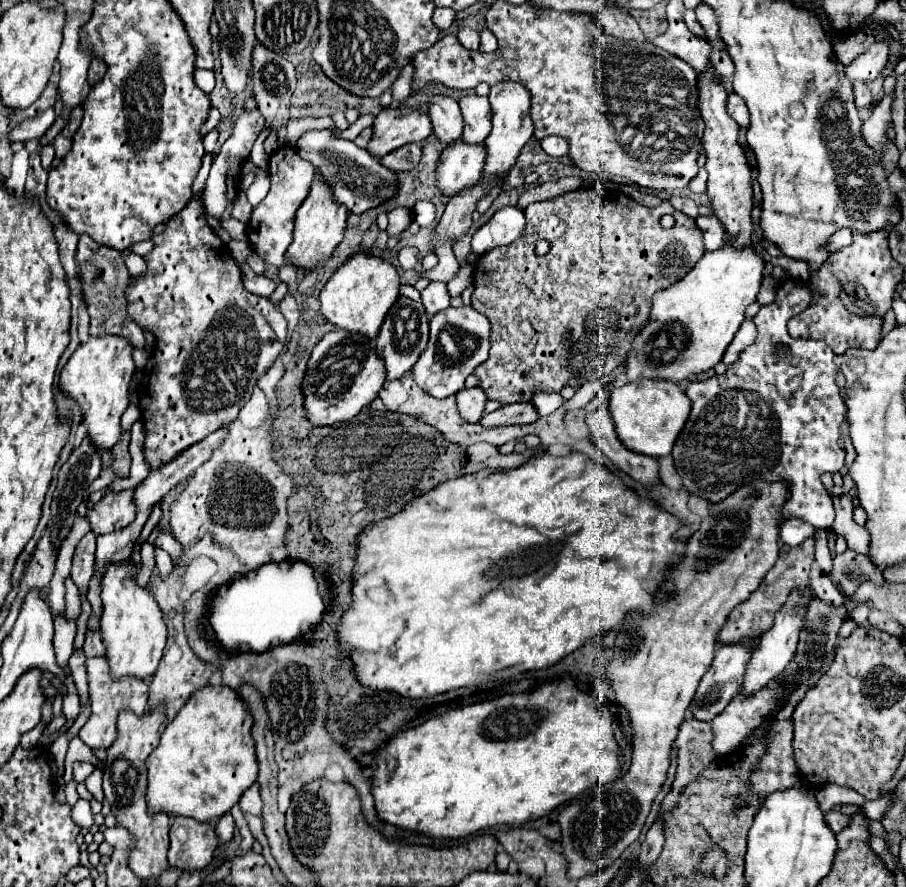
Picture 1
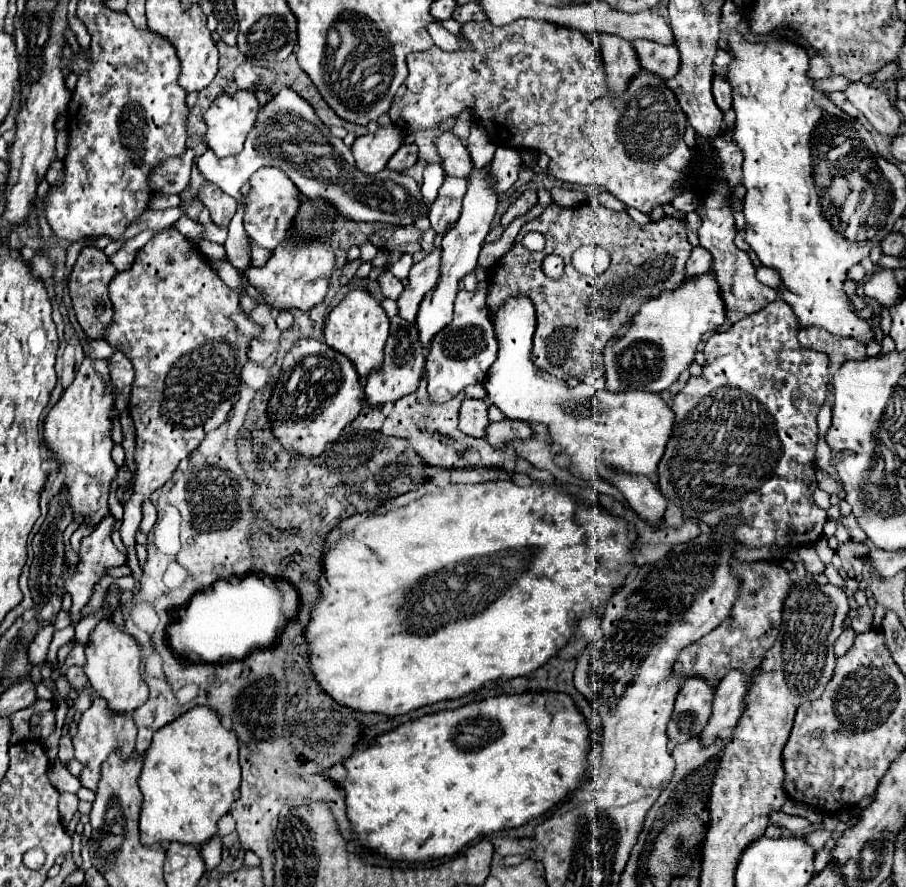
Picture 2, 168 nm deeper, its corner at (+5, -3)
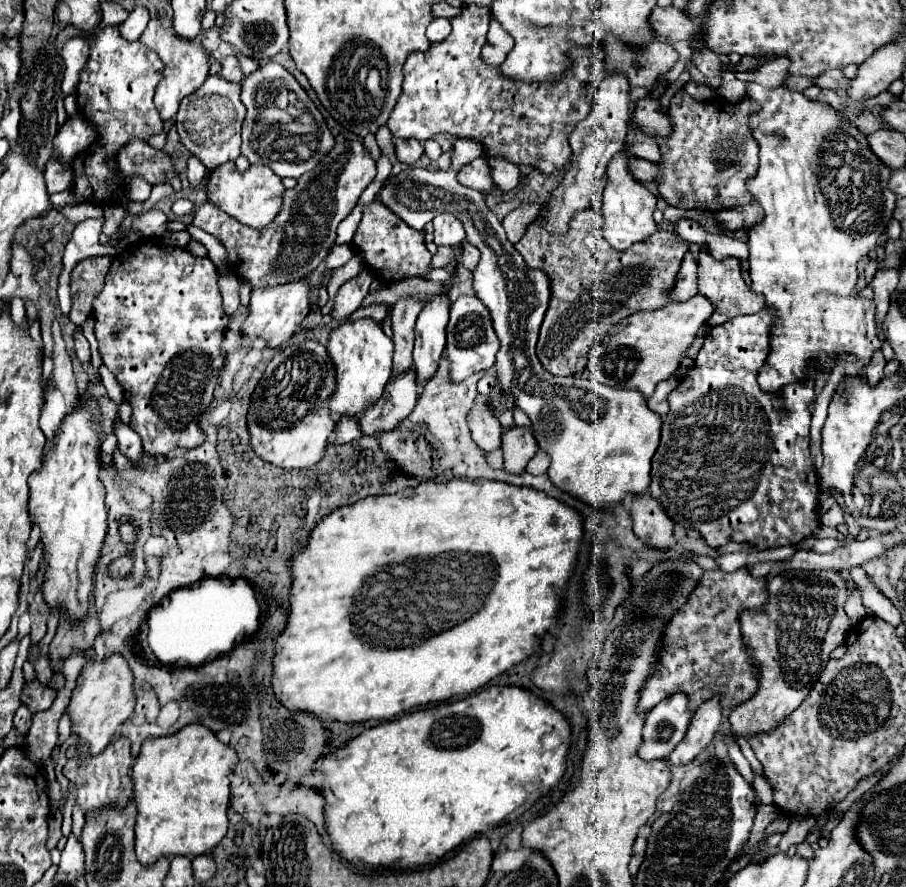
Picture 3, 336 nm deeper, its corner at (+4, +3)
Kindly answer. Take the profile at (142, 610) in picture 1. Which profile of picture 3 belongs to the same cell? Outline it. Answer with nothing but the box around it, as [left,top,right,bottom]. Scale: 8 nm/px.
[68,653,134,755]

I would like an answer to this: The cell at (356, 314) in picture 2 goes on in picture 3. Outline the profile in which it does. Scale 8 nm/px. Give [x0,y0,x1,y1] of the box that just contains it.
[328,317,392,417]

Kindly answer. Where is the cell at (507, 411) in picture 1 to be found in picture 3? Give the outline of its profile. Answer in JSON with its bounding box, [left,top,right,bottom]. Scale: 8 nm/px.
[502,427,538,473]

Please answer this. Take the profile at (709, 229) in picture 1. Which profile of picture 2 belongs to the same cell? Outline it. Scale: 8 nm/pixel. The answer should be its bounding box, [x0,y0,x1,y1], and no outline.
[685,247,711,279]

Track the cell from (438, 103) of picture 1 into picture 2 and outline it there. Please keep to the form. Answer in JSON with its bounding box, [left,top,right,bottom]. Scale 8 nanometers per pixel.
[437,131,473,179]

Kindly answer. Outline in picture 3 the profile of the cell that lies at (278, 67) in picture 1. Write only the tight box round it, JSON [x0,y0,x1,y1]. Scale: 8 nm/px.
[222,55,242,83]

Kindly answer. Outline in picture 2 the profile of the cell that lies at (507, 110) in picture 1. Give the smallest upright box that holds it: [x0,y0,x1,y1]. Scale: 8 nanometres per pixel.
[417,171,497,349]

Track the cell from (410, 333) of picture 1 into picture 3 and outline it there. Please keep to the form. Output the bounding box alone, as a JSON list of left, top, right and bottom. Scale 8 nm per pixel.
[360,367,416,435]

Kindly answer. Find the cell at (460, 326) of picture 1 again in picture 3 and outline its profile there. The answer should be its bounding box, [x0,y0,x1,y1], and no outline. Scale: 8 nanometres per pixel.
[446,295,500,381]

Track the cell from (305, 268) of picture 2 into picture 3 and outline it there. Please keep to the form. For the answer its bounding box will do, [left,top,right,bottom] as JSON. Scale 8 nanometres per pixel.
[240,277,312,347]

